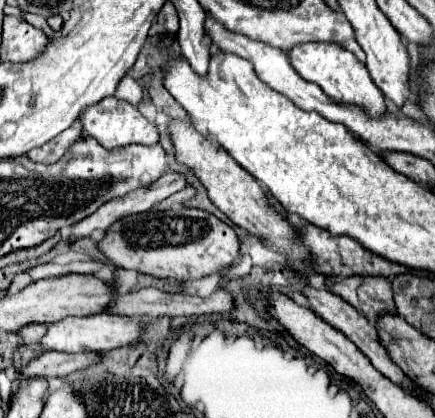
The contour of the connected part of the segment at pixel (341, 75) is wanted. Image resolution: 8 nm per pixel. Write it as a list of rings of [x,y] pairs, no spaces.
[[[304,44],[304,46],[294,46],[290,52],[290,62],[296,68],[296,72],[308,80],[308,82],[316,82],[324,94],[328,98],[332,98],[334,102],[342,102],[348,106],[358,106],[364,108],[364,112],[370,118],[378,118],[382,114],[386,114],[386,102],[384,102],[384,94],[380,92],[380,88],[376,88],[376,84],[372,82],[366,64],[362,64],[352,52],[342,50],[340,46],[332,46],[332,44]]]

